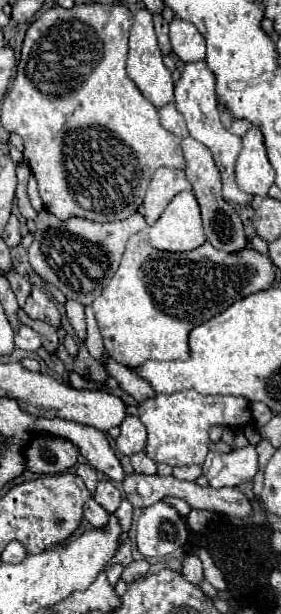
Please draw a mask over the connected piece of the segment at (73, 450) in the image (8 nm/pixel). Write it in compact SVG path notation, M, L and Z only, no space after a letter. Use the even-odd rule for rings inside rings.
M37 436L25 450L25 458L29 472L63 474L75 466L79 458L79 450L69 440Z

